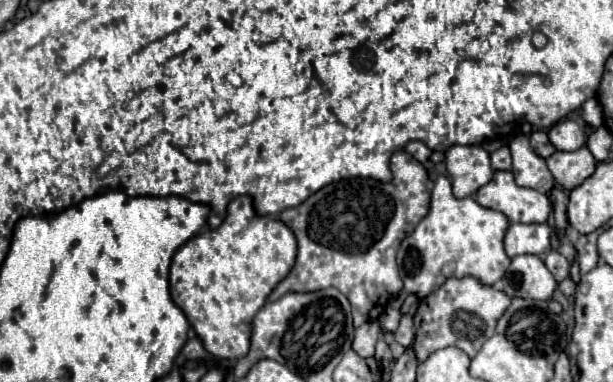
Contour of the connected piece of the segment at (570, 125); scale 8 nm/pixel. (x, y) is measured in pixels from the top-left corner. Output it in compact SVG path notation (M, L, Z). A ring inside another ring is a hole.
M563 119L549 129L549 141L557 151L575 151L585 145L585 131L571 119Z

